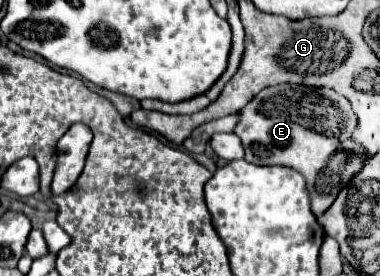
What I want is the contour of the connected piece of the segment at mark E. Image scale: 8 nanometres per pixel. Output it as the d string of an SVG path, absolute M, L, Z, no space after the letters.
M280 84L280 86L270 86L262 90L262 94L256 94L238 112L238 124L234 128L234 134L242 140L242 146L246 150L244 160L254 164L266 164L266 166L268 164L290 166L296 172L300 172L306 180L312 212L316 218L320 218L330 208L338 192L350 182L350 178L362 166L364 148L352 142L352 130L354 130L354 122L332 122L322 118L322 94L314 94L314 88Z

